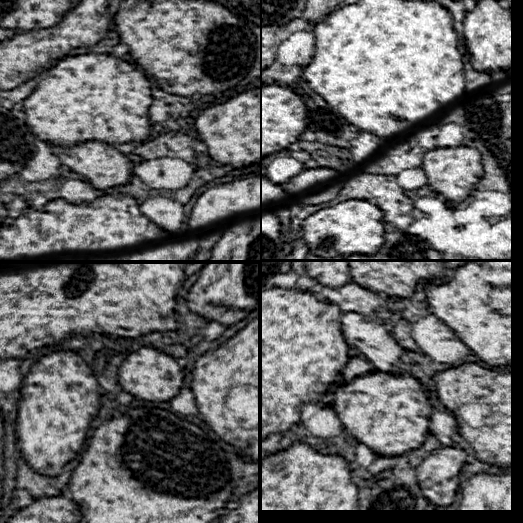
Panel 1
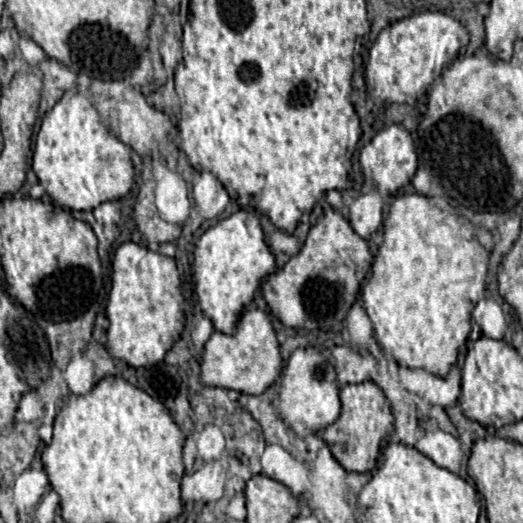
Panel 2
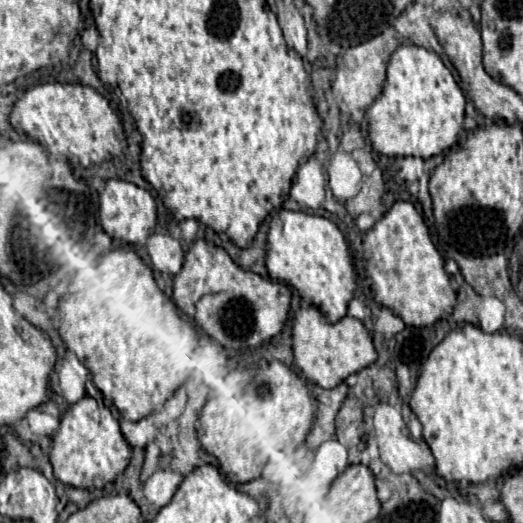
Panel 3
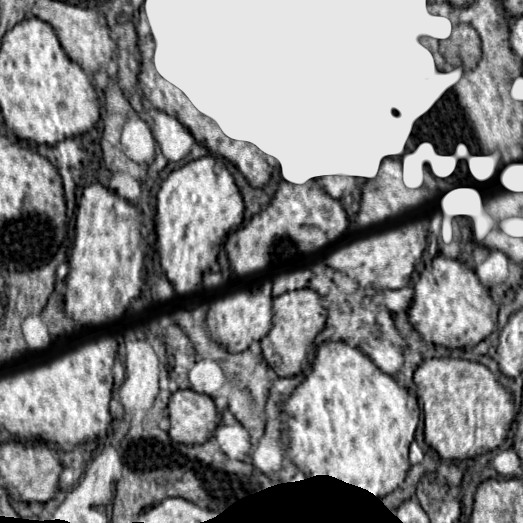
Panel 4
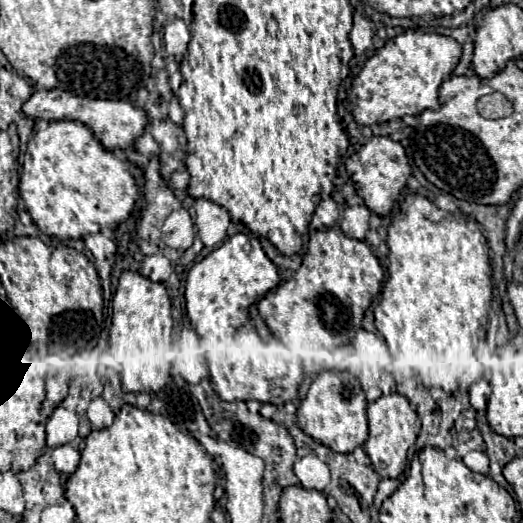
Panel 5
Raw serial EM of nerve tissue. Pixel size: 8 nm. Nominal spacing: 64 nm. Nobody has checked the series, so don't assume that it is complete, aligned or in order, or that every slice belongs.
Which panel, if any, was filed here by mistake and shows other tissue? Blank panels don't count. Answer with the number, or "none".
none

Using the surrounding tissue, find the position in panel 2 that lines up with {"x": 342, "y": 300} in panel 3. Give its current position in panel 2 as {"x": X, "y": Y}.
{"x": 214, "y": 316}

